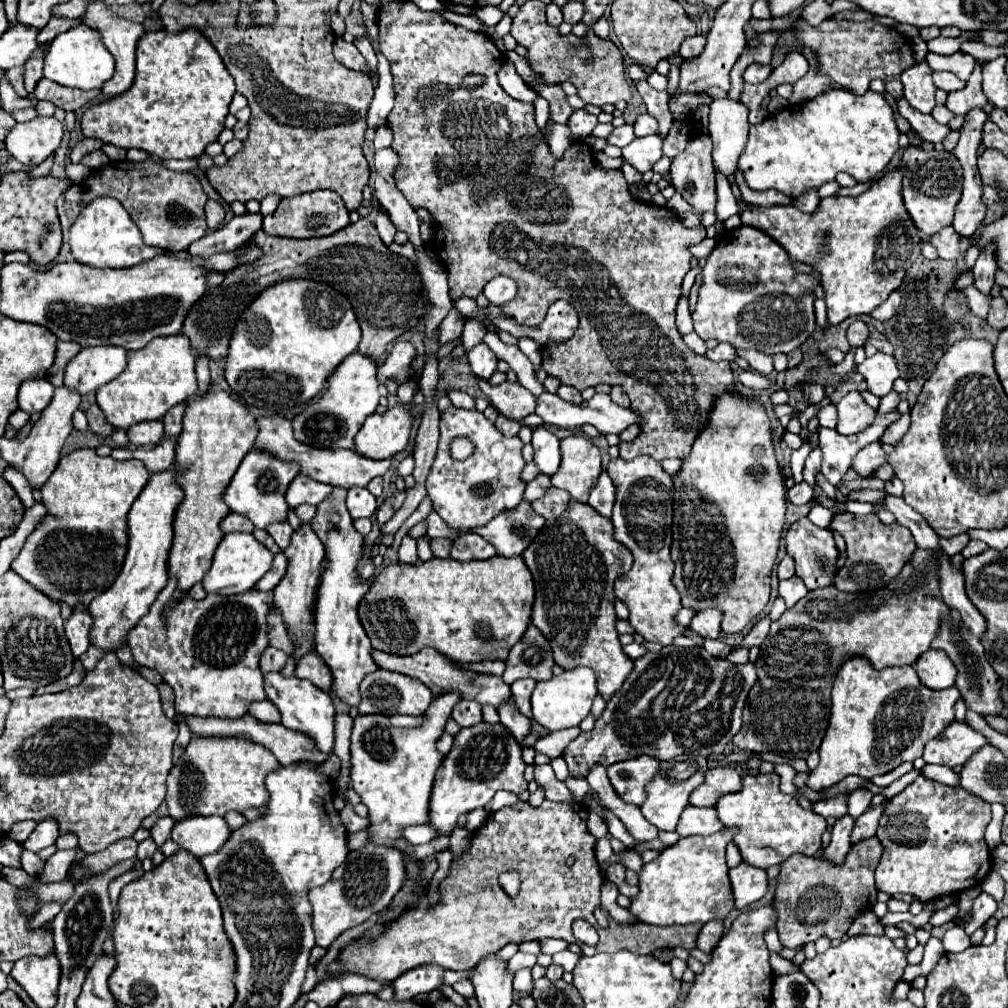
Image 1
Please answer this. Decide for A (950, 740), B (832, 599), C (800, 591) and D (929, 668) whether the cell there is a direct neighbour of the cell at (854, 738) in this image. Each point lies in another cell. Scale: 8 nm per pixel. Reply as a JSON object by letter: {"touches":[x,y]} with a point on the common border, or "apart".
{"A":{"touches":[935,737]},"B":{"touches":[836,675]},"C":"apart","D":{"touches":[927,686]}}

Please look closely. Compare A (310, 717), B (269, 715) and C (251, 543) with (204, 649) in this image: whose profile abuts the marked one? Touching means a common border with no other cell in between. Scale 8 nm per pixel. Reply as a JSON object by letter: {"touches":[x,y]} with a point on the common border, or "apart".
{"A":{"touches":[264,685]},"B":{"touches":[254,701]},"C":{"touches":[231,594]}}

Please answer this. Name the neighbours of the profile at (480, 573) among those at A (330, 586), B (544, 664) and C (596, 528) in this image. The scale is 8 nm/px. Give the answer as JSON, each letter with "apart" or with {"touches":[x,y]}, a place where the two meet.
{"A":{"touches":[359,617]},"B":{"touches":[517,642]},"C":{"touches":[534,585]}}

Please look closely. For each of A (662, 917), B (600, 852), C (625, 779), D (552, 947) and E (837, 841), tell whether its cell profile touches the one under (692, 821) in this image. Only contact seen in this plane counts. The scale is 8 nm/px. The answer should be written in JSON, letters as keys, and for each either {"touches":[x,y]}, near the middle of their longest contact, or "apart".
{"A":{"touches":[703,834]},"B":"apart","C":"apart","D":"apart","E":"apart"}

